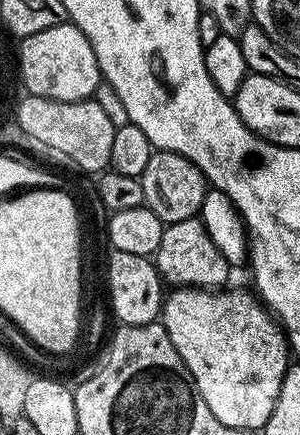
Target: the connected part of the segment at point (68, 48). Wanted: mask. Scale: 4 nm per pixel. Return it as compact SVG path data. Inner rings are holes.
M63 23L56 27L48 27L48 31L36 31L36 35L21 38L18 49L18 69L22 72L22 81L26 84L25 92L31 97L56 99L64 103L91 100L97 94L98 86L103 84L102 72L96 63L96 51L92 51L92 43L76 26Z

